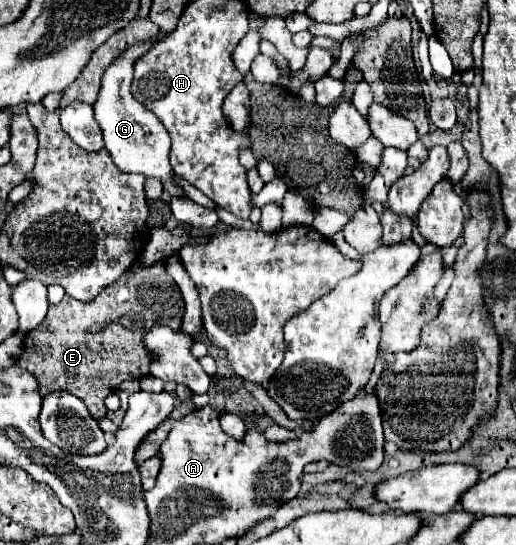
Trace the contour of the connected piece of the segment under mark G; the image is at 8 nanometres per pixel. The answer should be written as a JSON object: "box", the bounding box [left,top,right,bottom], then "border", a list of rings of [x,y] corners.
{"box":[93,31,183,195],"border":[[[159,31],[159,35],[155,35],[155,39],[145,39],[141,43],[135,43],[133,47],[125,49],[125,53],[121,53],[105,69],[103,79],[101,79],[101,89],[99,89],[97,101],[93,105],[93,111],[95,111],[95,119],[101,127],[105,147],[111,153],[113,163],[121,171],[141,173],[141,175],[147,175],[147,177],[159,177],[167,185],[165,191],[169,191],[171,195],[183,195],[183,191],[171,183],[173,169],[169,165],[169,147],[171,147],[169,133],[165,131],[161,121],[145,105],[141,105],[137,99],[133,99],[133,95],[131,95],[133,63],[141,55],[145,55],[155,43],[159,43],[163,37],[165,37],[165,33]]]}

